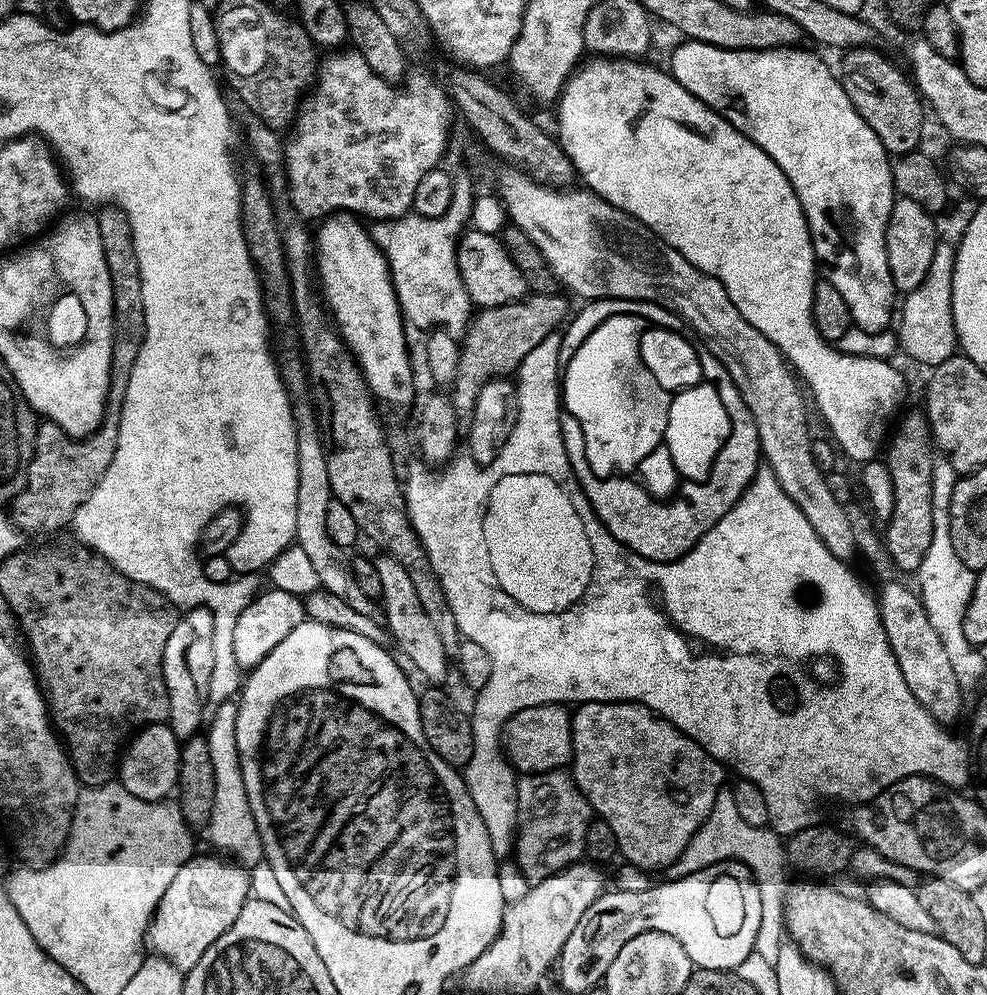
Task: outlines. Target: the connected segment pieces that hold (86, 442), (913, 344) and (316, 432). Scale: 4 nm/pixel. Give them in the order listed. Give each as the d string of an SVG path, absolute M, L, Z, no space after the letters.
M108 206L99 213L102 250L106 250L106 266L110 270L110 286L114 306L112 307L112 365L110 366L110 388L108 406L104 420L96 431L89 436L77 438L66 434L57 424L44 422L36 430L36 453L28 464L28 484L15 496L10 505L10 519L21 533L56 532L60 527L71 525L72 516L80 509L80 503L92 492L93 486L106 474L110 462L114 462L114 450L118 446L118 426L120 425L120 407L126 398L126 386L130 382L130 370L142 350L144 331L146 330L146 310L142 306L142 278L138 274L138 258L134 254L134 242L130 234L128 219L115 206Z
M937 243L930 270L922 278L919 286L903 297L904 305L898 308L898 348L912 360L928 364L929 369L936 368L946 358L957 355L958 341L954 314L952 313L952 291L954 290L954 266L956 265L956 248L953 245Z
M315 411L299 413L296 416L296 453L298 454L298 515L294 521L296 527L295 547L303 550L314 565L320 587L330 594L338 594L342 602L350 602L354 610L367 616L374 616L378 610L377 601L372 600L354 582L352 560L349 553L334 542L327 533L327 506L334 499L330 490L330 474L326 474L326 454L320 441L320 426Z

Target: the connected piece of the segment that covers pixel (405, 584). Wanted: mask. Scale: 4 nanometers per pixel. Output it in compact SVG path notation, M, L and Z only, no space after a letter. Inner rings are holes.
M380 554L375 557L378 578L382 578L382 614L386 621L391 643L400 647L399 655L409 660L422 675L428 679L427 683L432 686L440 686L448 676L449 656L444 652L442 638L438 638L438 633L434 631L434 626L430 623L430 618L426 618L426 610L422 610L422 602L418 602L418 593L414 591L414 585L410 582L410 577L402 566L392 556Z

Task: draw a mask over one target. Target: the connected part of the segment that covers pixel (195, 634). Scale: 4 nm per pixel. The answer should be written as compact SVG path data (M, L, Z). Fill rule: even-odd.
M191 607L177 619L174 634L166 642L162 658L162 674L170 698L170 710L166 723L172 728L180 742L201 731L200 724L205 723L204 704L207 702L207 687L213 669L214 651L211 631L214 618L205 608Z

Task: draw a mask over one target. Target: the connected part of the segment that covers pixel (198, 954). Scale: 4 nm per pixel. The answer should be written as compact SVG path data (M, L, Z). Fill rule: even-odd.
M196 854L191 860L187 860L182 870L174 874L174 882L166 886L166 894L162 894L162 898L156 903L156 912L152 916L152 921L148 923L147 947L152 947L151 951L155 955L169 960L174 967L185 974L196 965L198 958L202 958L206 950L210 950L210 946L214 946L214 942L218 942L222 934L226 934L226 930L238 916L238 910L242 910L242 906L250 899L249 873L239 863L228 858L222 859L224 860L219 860L216 856Z

